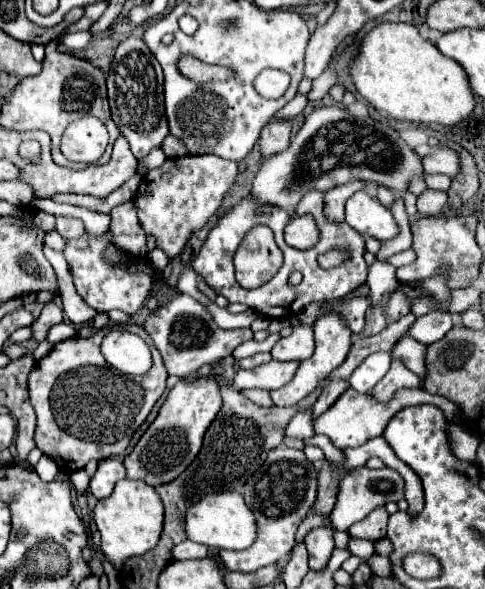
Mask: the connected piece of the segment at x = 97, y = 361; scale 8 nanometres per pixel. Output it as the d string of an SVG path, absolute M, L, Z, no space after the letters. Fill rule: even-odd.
M114 324L104 326L88 338L74 336L58 342L48 356L36 362L28 376L30 404L36 412L34 444L46 456L50 456L64 474L80 470L68 466L82 466L88 476L92 476L98 460L122 454L128 448L132 434L146 420L156 400L166 390L168 374L150 338L148 344L152 350L152 368L146 374L126 376L110 370L100 354L100 342L110 328L114 328Z

